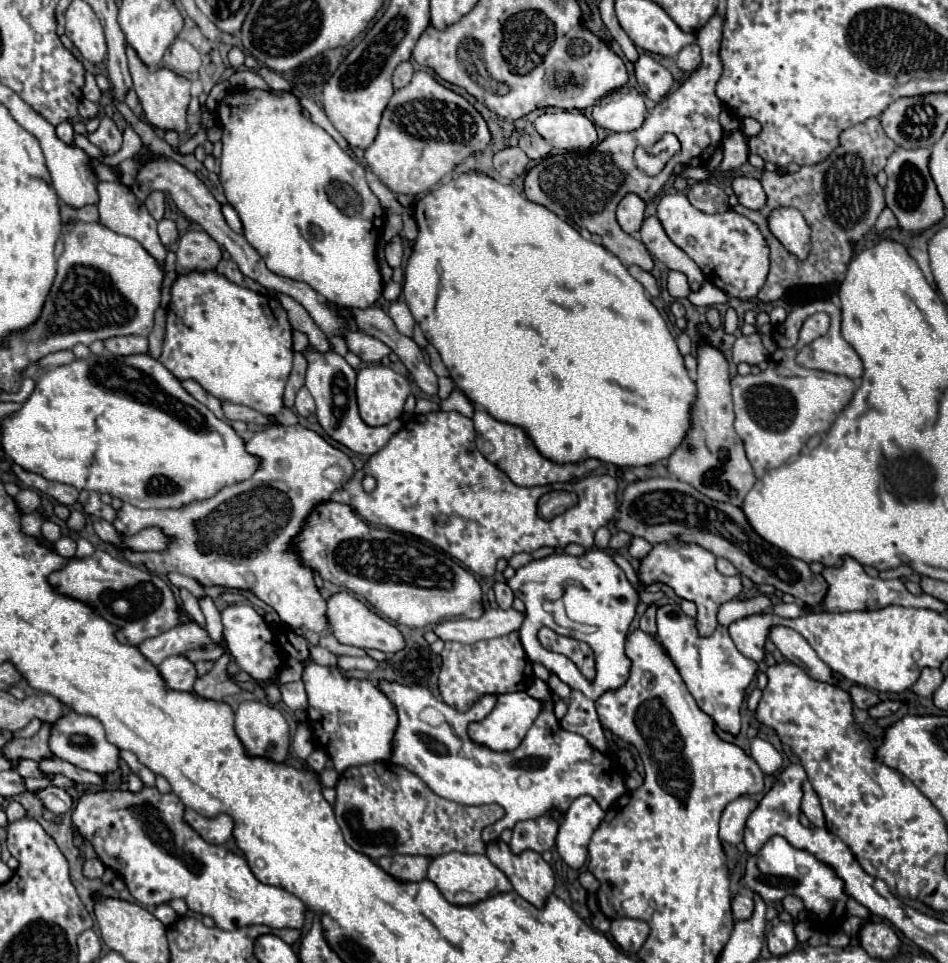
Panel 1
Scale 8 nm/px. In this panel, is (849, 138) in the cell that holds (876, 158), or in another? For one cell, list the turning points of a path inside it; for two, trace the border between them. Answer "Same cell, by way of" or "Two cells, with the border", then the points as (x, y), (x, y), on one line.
Same cell, by way of (867, 141)

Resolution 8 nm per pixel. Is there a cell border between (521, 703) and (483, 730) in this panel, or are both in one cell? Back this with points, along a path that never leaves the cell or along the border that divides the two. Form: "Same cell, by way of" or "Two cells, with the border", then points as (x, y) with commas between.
Same cell, by way of (496, 729), (484, 737)

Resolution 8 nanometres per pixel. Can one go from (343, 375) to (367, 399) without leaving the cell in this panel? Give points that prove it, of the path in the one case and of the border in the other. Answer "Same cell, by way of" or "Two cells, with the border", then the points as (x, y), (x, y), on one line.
Two cells, with the border (357, 370), (355, 394), (357, 395), (357, 406), (359, 407), (362, 421), (370, 427), (381, 427), (382, 425), (388, 425), (394, 419), (400, 418)

